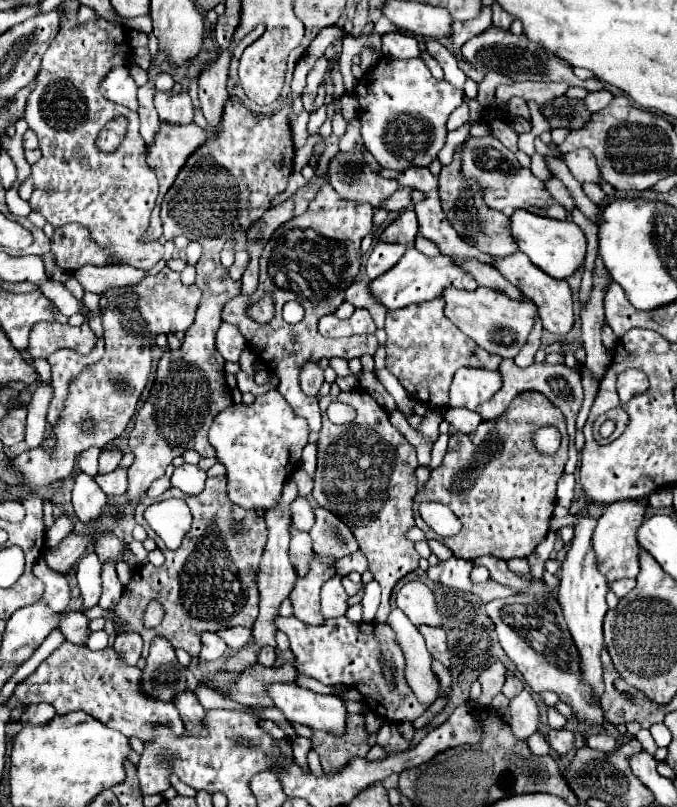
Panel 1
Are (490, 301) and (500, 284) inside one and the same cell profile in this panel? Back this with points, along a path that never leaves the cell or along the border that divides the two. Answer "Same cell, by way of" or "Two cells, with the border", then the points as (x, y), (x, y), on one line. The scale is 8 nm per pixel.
Two cells, with the border (479, 286), (484, 286), (485, 288), (503, 293), (504, 295), (507, 295), (509, 298), (511, 298), (512, 301), (524, 302), (528, 299)

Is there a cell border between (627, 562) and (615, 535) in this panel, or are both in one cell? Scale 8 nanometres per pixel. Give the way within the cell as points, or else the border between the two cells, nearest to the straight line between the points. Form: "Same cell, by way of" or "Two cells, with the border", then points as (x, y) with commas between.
Same cell, by way of (619, 550)

